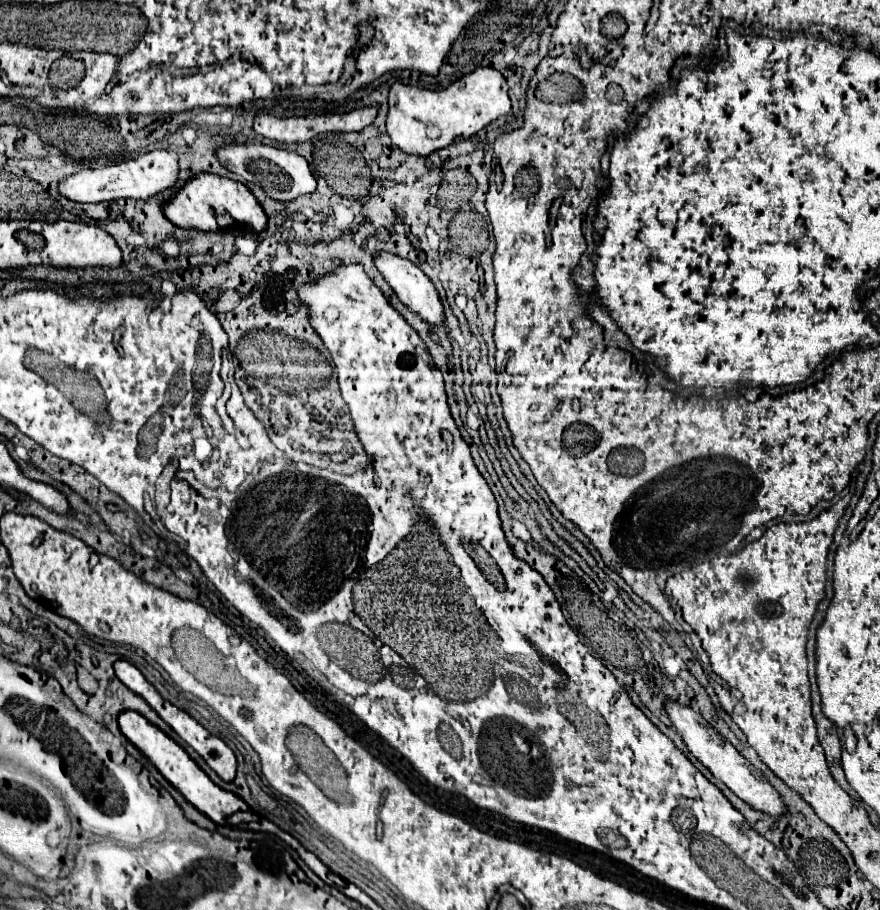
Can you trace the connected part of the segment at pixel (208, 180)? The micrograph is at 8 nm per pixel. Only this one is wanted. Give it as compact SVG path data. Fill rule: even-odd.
M198 174L194 178L190 178L178 192L174 192L162 206L164 216L180 226L180 228L198 228L198 230L218 230L214 212L228 212L238 224L246 224L250 228L254 228L256 232L262 232L266 228L266 214L262 210L262 206L258 204L258 200L254 198L254 194L236 180L230 178L222 178L222 176L214 176L214 174Z

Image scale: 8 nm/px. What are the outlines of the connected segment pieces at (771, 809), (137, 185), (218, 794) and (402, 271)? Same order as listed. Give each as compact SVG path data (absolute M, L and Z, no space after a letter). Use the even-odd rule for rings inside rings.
M674 700L666 702L666 712L672 720L674 730L684 738L688 750L712 772L714 778L722 780L738 798L742 798L746 804L750 804L754 810L758 812L766 812L768 816L784 816L786 814L786 806L780 800L780 794L772 788L772 784L766 780L766 776L756 770L730 742L726 742L718 730L714 726L710 726L700 714L696 714L692 708L678 704Z
M152 150L146 152L134 160L126 160L114 166L104 166L104 168L84 168L68 178L62 178L58 182L60 196L72 200L72 202L112 202L118 198L136 198L136 200L146 200L156 192L166 190L176 182L178 176L178 160L174 152L168 150Z
M126 710L122 714L118 714L118 726L120 726L120 732L136 746L140 748L154 764L156 768L162 772L162 776L194 806L198 808L202 814L206 814L210 820L214 820L216 824L226 824L226 818L234 812L240 812L240 810L248 810L246 802L242 802L242 798L238 798L236 794L232 792L224 792L222 788L218 788L194 762L192 758L182 752L182 748L172 740L168 738L160 728L156 728L154 724L150 724L142 714L138 712L132 712L132 710ZM204 774L204 778L200 776Z
M390 252L374 254L374 264L406 308L430 324L444 326L444 312L438 290L416 264Z

